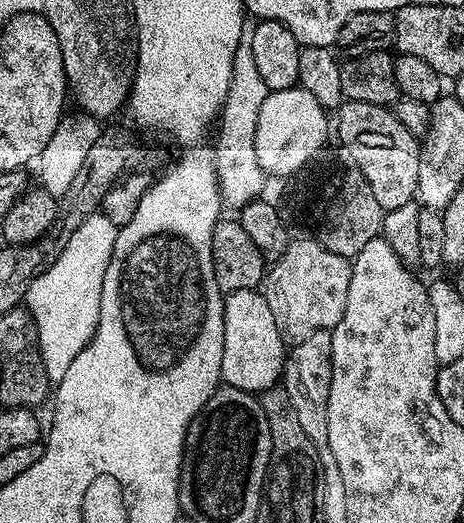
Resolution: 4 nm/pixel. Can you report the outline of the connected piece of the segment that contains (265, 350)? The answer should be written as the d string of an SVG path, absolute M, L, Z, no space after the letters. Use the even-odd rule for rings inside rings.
M240 289L225 296L224 339L221 382L241 391L261 393L275 386L284 375L284 337L268 309L268 301L261 290Z

